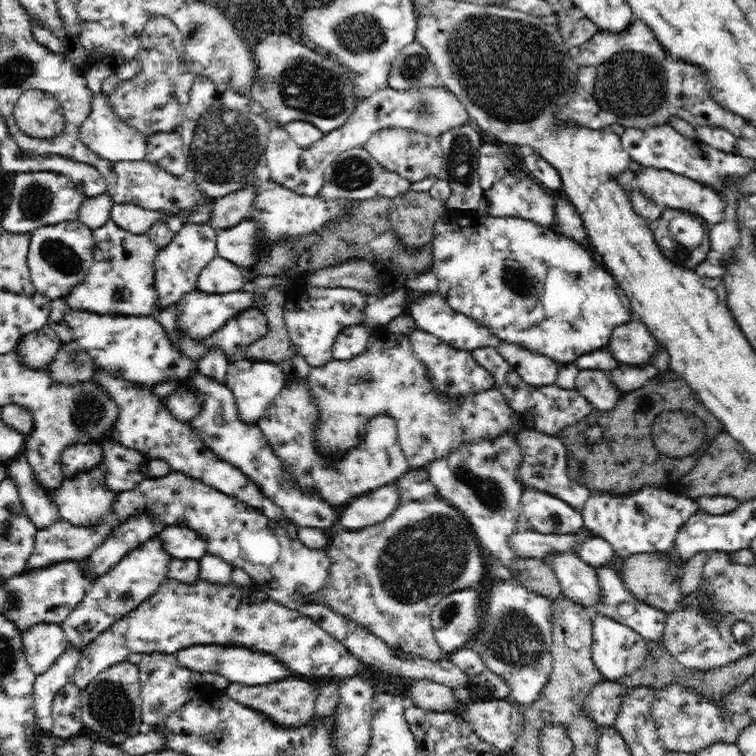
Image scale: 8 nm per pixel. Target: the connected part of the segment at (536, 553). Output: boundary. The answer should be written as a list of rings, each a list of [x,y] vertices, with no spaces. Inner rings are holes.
[[[525,528],[508,538],[508,547],[520,558],[538,558],[544,560],[552,552],[574,553],[578,544],[594,537],[588,529],[570,534],[542,534]]]

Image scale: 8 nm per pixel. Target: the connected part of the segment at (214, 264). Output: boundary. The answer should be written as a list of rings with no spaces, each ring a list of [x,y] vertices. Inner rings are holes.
[[[217,254],[202,270],[197,290],[208,294],[242,291],[250,276],[241,267]]]

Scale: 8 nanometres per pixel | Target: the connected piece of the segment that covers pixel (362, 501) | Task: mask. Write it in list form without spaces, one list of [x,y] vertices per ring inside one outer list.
[[[396,482],[390,483],[349,502],[338,522],[347,530],[360,530],[382,522],[401,503]]]

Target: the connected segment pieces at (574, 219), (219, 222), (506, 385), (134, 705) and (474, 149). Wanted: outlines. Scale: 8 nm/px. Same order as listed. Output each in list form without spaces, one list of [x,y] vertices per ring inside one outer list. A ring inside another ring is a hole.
[[[556,197],[554,199],[554,209],[556,209],[556,223],[550,229],[582,245],[590,251],[592,256],[598,259],[595,250],[590,244],[581,216],[576,212],[574,205],[562,197]]]
[[[250,184],[234,193],[210,199],[212,212],[208,222],[217,230],[237,225],[250,210],[254,194],[254,184]]]
[[[488,347],[470,351],[470,355],[492,373],[496,381],[496,388],[501,390],[514,413],[518,413],[520,416],[527,412],[532,413],[534,429],[540,429],[550,436],[555,436],[559,430],[581,422],[593,410],[592,404],[576,388],[568,390],[560,388],[556,384],[550,386],[526,384],[522,377],[513,369],[513,366],[510,366],[510,363],[506,362],[494,348]]]
[[[124,661],[103,670],[86,688],[81,689],[81,721],[88,730],[118,746],[126,738],[145,730],[141,717],[141,704],[139,667]]]
[[[466,123],[442,133],[439,143],[442,147],[443,155],[441,171],[437,178],[438,180],[446,180],[451,188],[451,195],[445,202],[446,209],[456,209],[460,212],[477,211],[480,208],[484,194],[478,174],[479,148],[484,144],[480,139],[480,134],[470,123]]]

